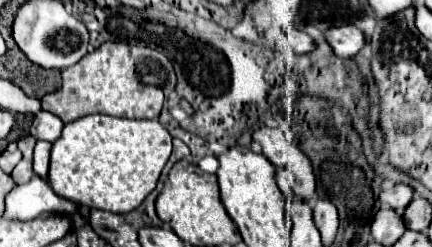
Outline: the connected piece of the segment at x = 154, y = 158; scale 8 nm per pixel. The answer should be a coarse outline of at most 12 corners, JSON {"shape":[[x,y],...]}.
{"shape":[[158,120],[64,124],[48,184],[76,204],[132,212],[172,136]]}

